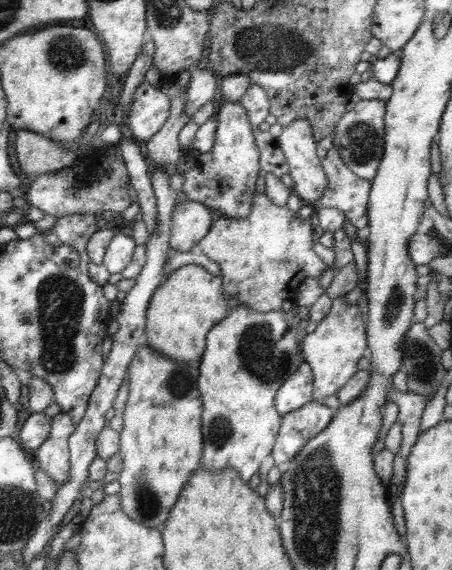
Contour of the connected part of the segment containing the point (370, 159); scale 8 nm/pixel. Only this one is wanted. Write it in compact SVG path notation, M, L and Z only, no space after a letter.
M362 99L340 118L331 134L334 148L342 161L358 177L371 180L378 171L385 149L385 103L378 99Z

